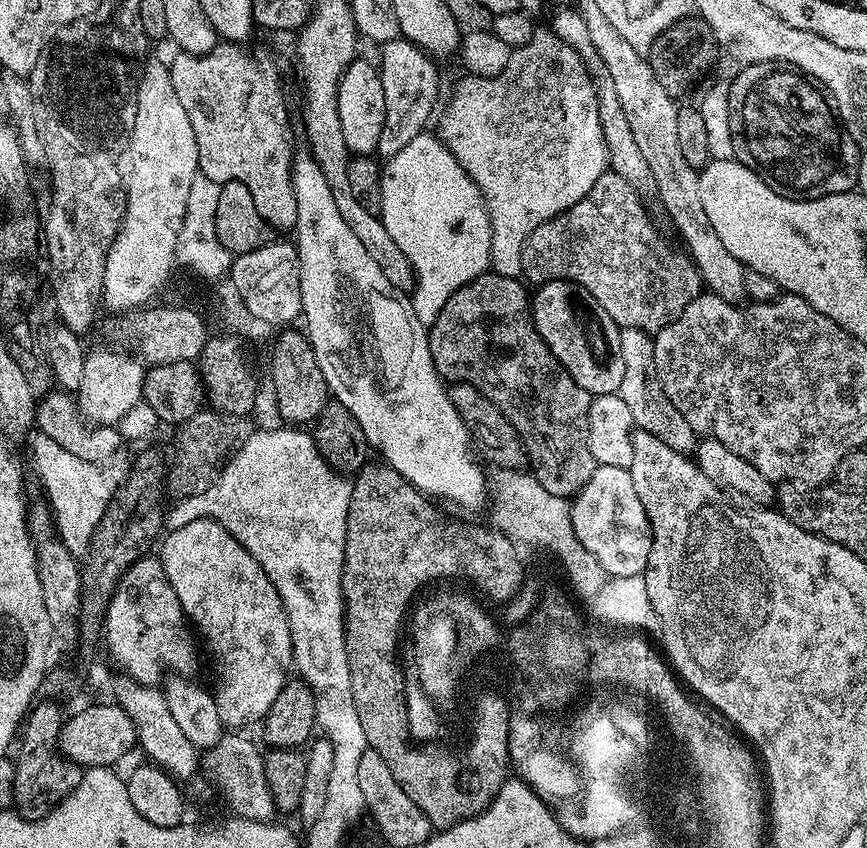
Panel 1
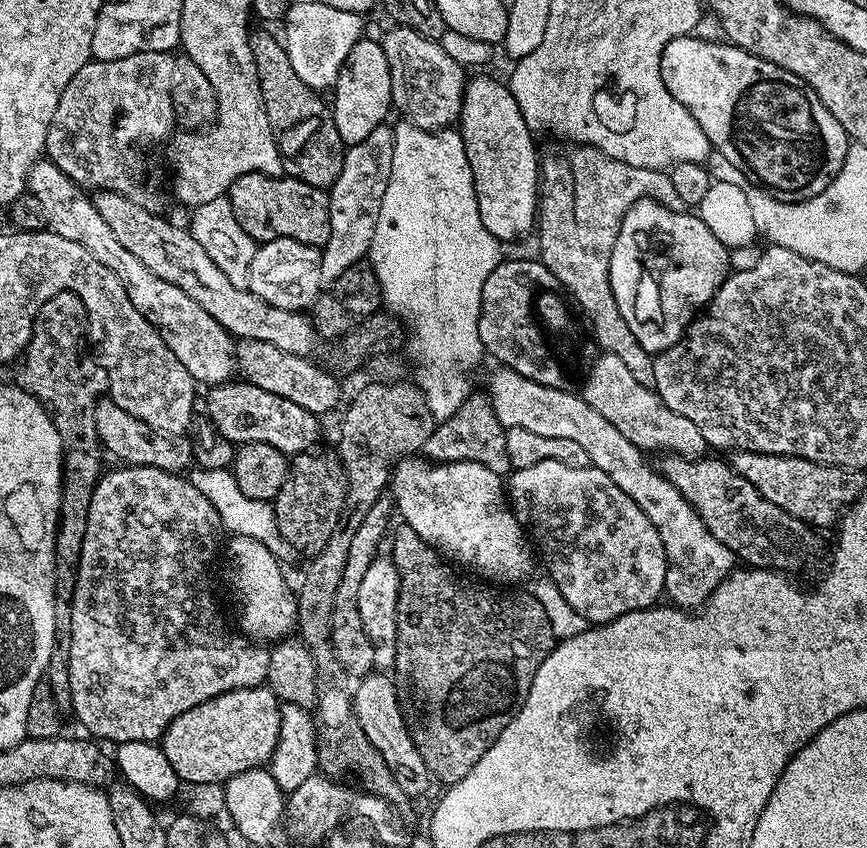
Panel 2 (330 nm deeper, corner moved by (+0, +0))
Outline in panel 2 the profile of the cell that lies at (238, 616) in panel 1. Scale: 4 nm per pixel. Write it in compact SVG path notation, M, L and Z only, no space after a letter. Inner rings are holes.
M232 536L228 544L228 564L232 567L232 592L240 607L239 631L253 642L285 639L296 628L296 592L284 577L281 561L266 545L254 538Z

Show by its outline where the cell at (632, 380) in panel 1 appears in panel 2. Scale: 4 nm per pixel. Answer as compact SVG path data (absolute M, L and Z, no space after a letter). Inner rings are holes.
M573 143L571 147L565 156L562 149L552 148L543 153L540 162L538 259L562 282L565 293L571 296L572 292L571 299L590 323L599 349L618 356L642 386L653 389L656 385L653 357L638 345L610 290L610 254L622 218L626 218L626 210L630 210L634 202L645 198L674 202L678 193L667 171L618 162L589 144Z

